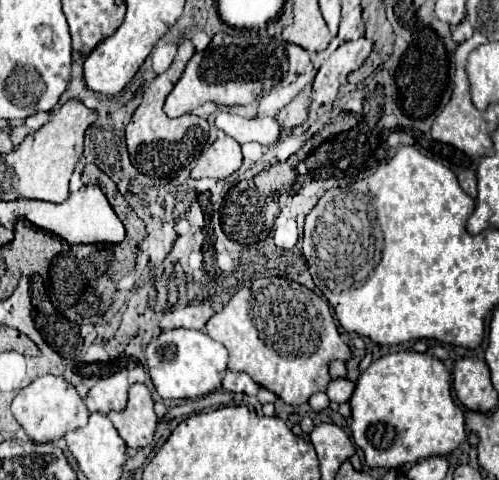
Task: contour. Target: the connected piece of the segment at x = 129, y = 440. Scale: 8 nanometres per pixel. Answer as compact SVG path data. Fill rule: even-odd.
M132 384L128 392L128 406L122 412L106 414L128 448L144 448L152 442L156 432L154 402L144 384Z

